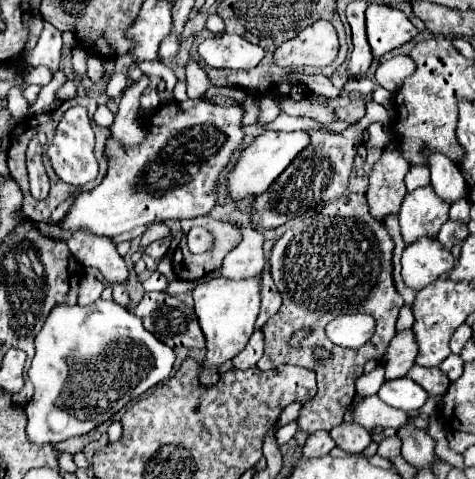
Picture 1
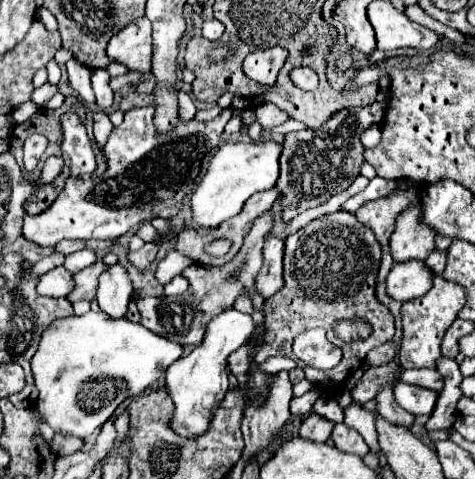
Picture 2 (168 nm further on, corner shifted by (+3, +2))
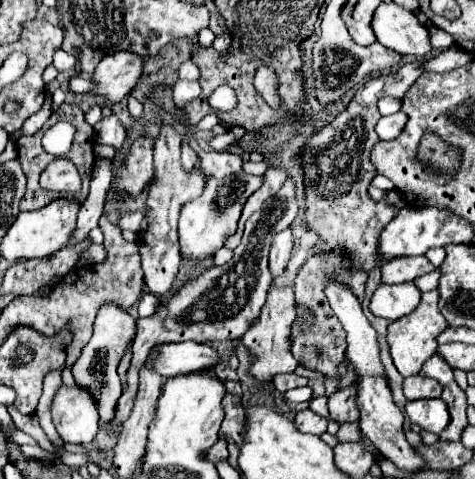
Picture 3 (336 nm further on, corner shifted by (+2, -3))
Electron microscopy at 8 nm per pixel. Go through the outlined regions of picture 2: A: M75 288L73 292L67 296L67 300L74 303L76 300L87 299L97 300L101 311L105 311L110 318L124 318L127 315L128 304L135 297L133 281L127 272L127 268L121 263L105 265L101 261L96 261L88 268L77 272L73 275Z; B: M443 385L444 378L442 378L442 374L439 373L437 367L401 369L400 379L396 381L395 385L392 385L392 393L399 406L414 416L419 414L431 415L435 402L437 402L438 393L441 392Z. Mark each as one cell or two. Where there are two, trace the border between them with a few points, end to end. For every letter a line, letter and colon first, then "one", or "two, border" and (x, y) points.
A: two, border (106, 266), (98, 275), (95, 290), (96, 298)
B: two, border (399, 381), (433, 389), (437, 393)

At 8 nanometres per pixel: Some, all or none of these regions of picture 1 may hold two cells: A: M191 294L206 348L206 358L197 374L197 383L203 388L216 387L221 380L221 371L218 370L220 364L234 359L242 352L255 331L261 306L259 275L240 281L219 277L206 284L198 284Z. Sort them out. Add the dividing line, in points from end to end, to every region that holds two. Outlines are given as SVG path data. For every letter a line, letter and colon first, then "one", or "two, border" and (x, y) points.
A: one

